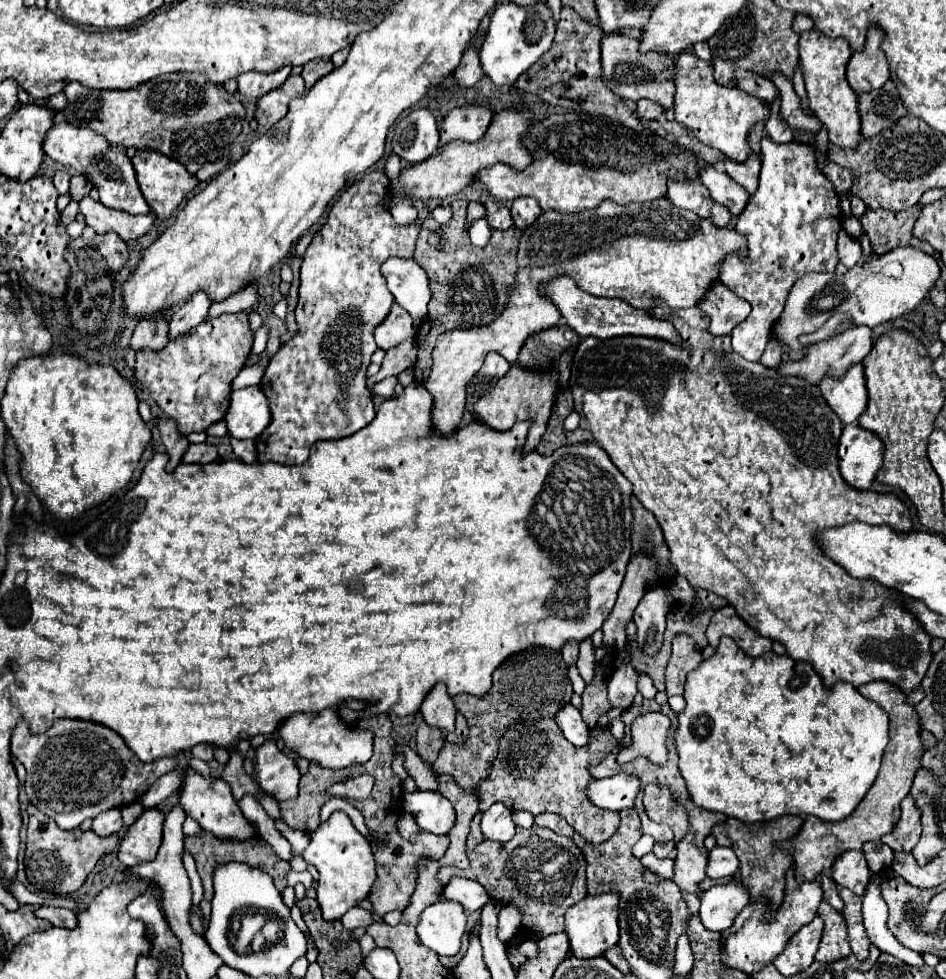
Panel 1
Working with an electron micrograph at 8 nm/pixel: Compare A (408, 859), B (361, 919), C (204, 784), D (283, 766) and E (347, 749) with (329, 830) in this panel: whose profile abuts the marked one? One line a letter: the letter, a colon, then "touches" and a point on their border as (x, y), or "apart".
A: touches (375, 868)
B: touches (349, 909)
C: apart
D: apart
E: apart

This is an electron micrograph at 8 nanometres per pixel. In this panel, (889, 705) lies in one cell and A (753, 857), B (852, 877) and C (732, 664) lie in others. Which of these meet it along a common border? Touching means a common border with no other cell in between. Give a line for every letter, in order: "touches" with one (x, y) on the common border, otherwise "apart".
A: touches (788, 838)
B: touches (841, 854)
C: touches (879, 767)

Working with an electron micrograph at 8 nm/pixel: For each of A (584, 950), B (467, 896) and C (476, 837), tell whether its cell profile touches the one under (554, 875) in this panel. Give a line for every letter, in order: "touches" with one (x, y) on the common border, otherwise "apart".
A: touches (568, 909)
B: touches (470, 879)
C: touches (476, 846)

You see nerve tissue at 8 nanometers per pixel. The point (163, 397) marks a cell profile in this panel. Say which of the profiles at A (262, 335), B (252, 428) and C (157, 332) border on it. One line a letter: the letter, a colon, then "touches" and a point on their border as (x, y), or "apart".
A: touches (252, 342)
B: touches (228, 404)
C: touches (154, 351)

